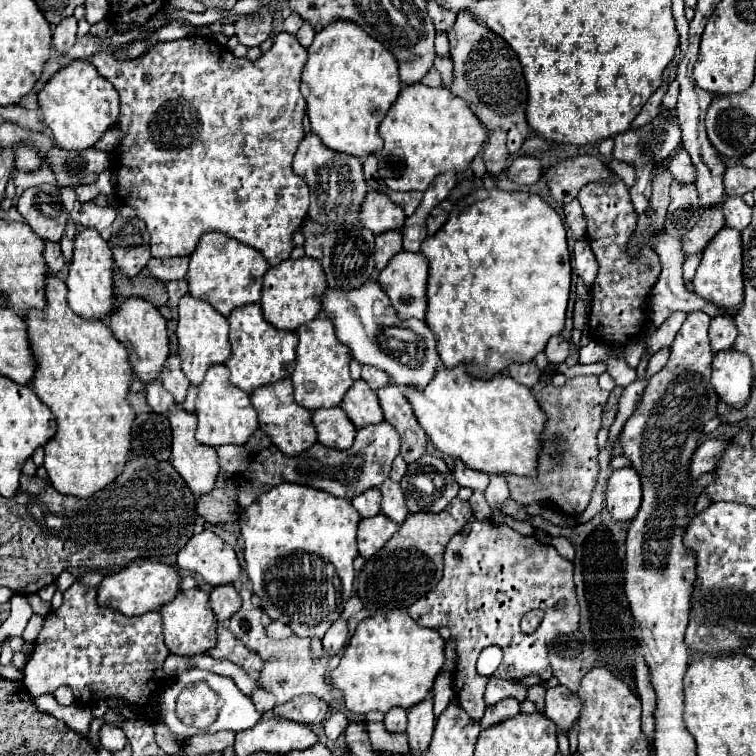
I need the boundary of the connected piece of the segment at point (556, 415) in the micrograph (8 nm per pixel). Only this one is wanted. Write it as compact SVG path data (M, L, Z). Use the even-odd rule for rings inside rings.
M575 376L561 388L545 386L541 390L539 404L547 414L547 426L541 438L539 470L537 478L507 476L507 484L515 500L523 504L551 500L569 516L579 516L587 508L599 478L597 432L601 430L601 416L607 398L609 392L599 388L597 376Z

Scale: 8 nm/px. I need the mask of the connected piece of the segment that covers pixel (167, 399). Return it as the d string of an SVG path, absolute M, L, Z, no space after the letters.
M159 380L151 382L145 386L145 392L147 392L147 402L149 406L159 412L159 414L165 414L169 410L171 404L175 404L175 400L171 398L171 394L167 394L167 390L163 388L163 384Z

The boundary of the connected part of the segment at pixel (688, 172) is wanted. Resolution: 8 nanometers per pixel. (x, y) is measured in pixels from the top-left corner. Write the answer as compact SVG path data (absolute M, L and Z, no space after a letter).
M685 150L677 152L675 158L669 162L669 172L673 172L673 178L677 182L683 182L683 184L693 182L695 168L691 166L691 158L689 158L689 154Z

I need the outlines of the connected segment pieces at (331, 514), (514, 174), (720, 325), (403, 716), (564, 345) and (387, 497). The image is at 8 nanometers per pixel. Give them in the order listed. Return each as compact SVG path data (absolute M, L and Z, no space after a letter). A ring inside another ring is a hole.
M285 482L285 486L275 486L275 490L269 490L267 494L263 494L263 498L259 498L259 502L253 502L249 508L243 510L241 518L239 518L239 526L241 526L241 536L245 542L245 572L253 584L253 592L261 598L263 610L267 612L269 618L279 620L283 624L287 624L299 638L323 638L323 634L329 630L329 626L341 616L343 612L343 604L351 598L353 594L353 582L355 582L355 570L353 570L353 560L357 558L357 526L359 526L361 514L353 508L353 504L349 500L343 498L335 498L333 494L327 492L319 492L319 490L311 490L309 486L295 486Z
M523 154L513 158L513 162L509 164L507 176L515 182L515 184L535 184L541 178L541 162L535 156Z
M733 316L713 318L711 326L709 326L709 338L711 338L713 352L721 352L721 350L733 348L733 342L737 338L737 326L735 326Z
M393 708L391 712L385 714L385 720L383 720L387 732L405 732L405 726L407 726L407 712L403 708Z
M553 336L551 342L547 344L545 354L547 354L547 358L549 358L551 364L561 364L561 362L567 360L569 348L571 348L571 344L563 336Z
M387 478L387 482L383 482L383 486L379 486L381 494L383 494L383 502L381 502L381 512L387 514L391 520L395 522L403 522L409 514L407 506L405 506L405 498L401 492L401 486L397 482L393 482L391 478Z

